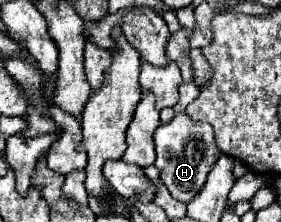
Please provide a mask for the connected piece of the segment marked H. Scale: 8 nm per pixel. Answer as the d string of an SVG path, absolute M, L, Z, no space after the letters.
M177 113L171 123L161 125L155 131L155 149L157 149L155 167L161 171L161 179L169 193L181 203L189 203L201 191L211 167L221 157L221 151L217 149L213 137L213 127L203 121L193 121L185 113Z

